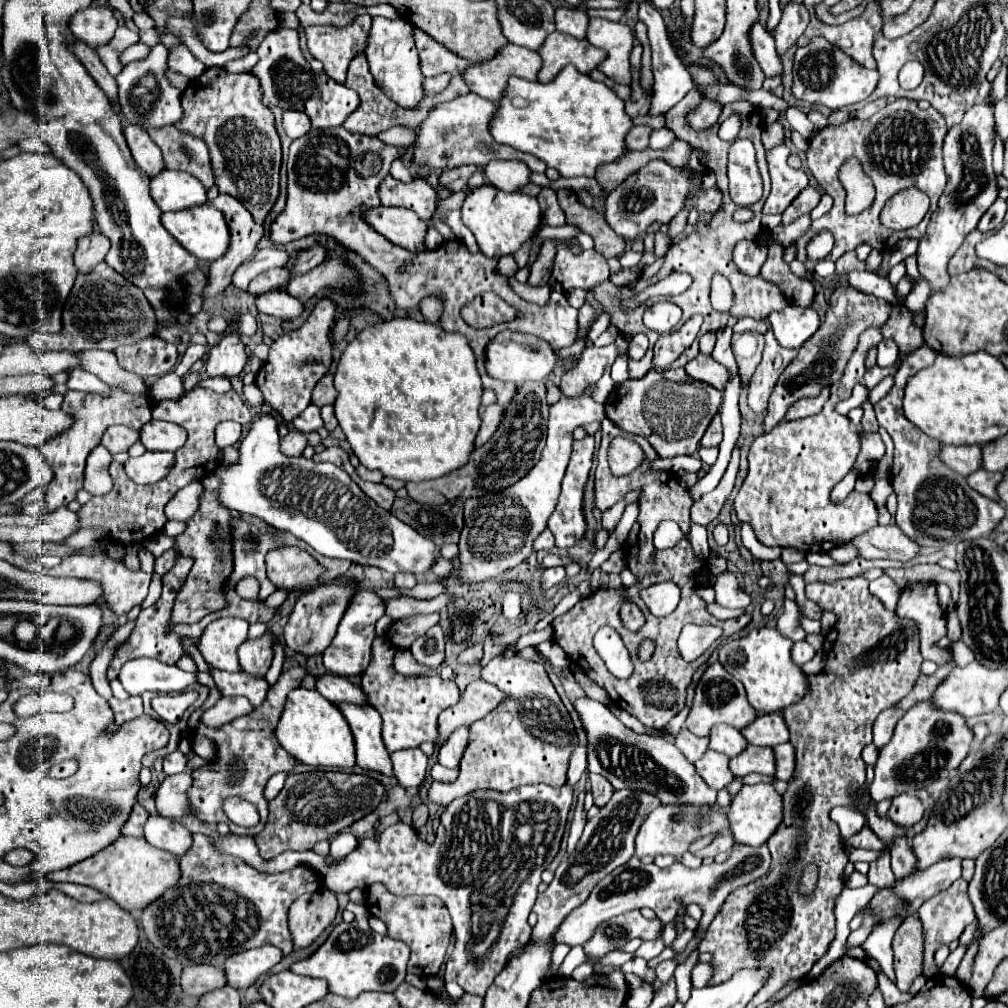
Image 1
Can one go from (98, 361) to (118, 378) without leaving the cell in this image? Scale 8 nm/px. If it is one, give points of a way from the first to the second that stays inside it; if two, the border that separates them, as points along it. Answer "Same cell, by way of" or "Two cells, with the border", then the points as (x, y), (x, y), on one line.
Same cell, by way of (111, 364)

